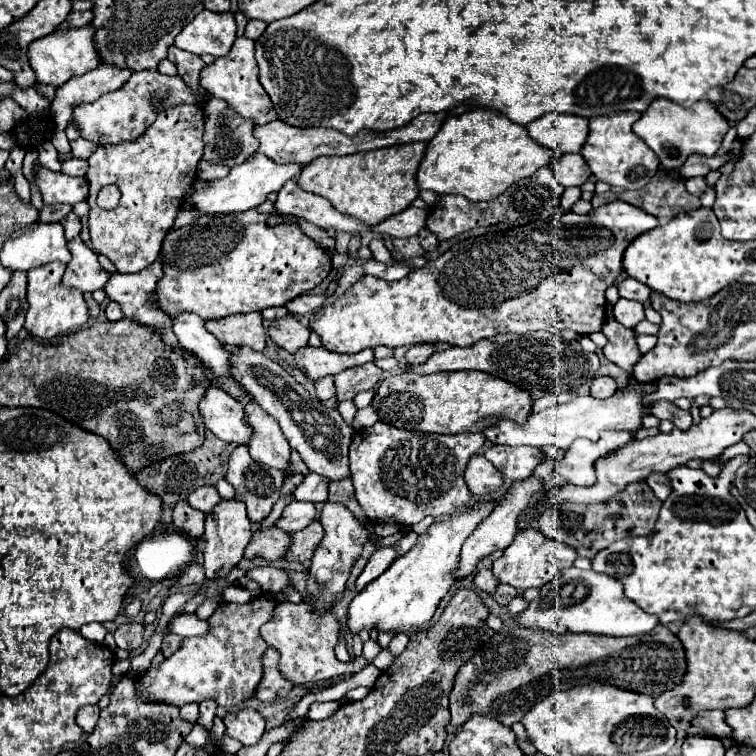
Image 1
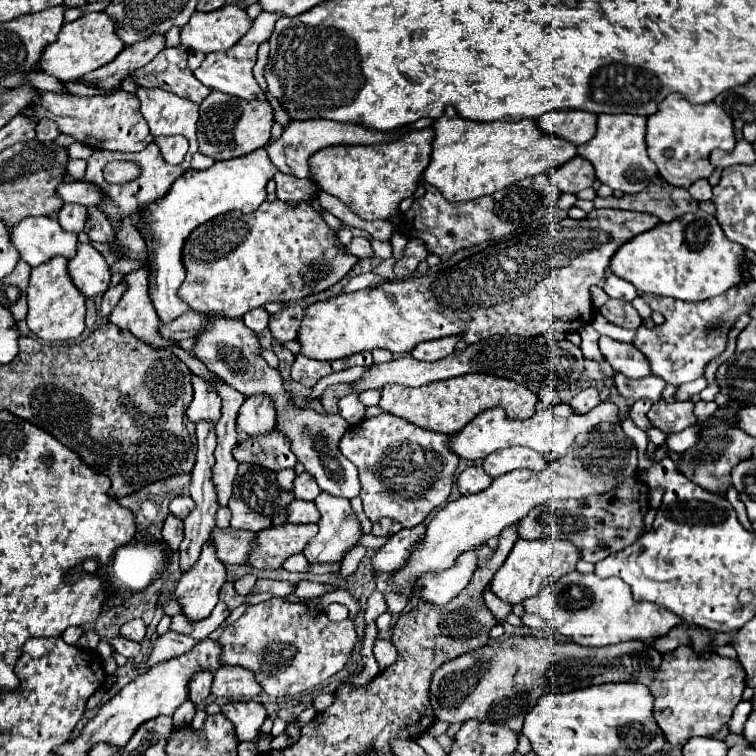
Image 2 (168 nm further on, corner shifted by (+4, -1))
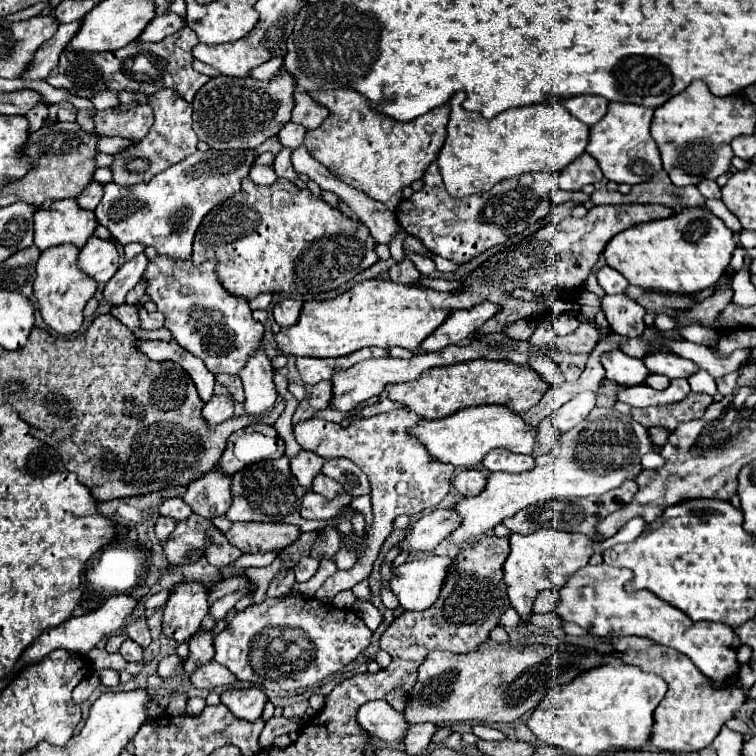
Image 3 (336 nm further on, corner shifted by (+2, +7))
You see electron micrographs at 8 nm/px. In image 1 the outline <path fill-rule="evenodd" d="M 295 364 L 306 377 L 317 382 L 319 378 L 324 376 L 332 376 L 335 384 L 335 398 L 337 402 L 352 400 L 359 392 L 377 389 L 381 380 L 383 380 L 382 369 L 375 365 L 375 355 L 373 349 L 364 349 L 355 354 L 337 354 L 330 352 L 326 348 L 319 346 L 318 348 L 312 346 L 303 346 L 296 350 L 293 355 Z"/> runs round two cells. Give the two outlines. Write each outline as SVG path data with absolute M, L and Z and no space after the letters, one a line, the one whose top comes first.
M308 345L296 350L293 356L297 368L313 382L324 376L333 377L348 368L363 366L375 359L373 349L364 349L355 354L337 354L322 346L316 348Z
M368 362L363 366L348 368L333 376L335 384L335 398L337 402L352 400L359 392L377 389L382 378L383 371Z

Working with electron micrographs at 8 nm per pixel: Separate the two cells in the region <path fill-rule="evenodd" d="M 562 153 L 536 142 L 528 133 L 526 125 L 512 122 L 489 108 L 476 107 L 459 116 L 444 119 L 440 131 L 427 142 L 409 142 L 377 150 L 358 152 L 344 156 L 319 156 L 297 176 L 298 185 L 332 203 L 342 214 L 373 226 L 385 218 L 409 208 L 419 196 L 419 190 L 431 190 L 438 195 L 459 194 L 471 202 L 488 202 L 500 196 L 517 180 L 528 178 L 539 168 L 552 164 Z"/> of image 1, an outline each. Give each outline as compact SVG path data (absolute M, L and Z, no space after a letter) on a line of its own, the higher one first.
M476 107L459 116L444 119L440 131L427 143L426 152L416 175L419 189L431 190L438 195L459 194L471 202L488 202L500 196L517 180L528 178L539 168L552 164L562 153L536 142L528 133L526 125L512 122L489 108Z
M409 142L344 156L319 156L297 176L298 185L332 203L342 214L373 226L409 208L419 196L416 175L424 159L427 142Z

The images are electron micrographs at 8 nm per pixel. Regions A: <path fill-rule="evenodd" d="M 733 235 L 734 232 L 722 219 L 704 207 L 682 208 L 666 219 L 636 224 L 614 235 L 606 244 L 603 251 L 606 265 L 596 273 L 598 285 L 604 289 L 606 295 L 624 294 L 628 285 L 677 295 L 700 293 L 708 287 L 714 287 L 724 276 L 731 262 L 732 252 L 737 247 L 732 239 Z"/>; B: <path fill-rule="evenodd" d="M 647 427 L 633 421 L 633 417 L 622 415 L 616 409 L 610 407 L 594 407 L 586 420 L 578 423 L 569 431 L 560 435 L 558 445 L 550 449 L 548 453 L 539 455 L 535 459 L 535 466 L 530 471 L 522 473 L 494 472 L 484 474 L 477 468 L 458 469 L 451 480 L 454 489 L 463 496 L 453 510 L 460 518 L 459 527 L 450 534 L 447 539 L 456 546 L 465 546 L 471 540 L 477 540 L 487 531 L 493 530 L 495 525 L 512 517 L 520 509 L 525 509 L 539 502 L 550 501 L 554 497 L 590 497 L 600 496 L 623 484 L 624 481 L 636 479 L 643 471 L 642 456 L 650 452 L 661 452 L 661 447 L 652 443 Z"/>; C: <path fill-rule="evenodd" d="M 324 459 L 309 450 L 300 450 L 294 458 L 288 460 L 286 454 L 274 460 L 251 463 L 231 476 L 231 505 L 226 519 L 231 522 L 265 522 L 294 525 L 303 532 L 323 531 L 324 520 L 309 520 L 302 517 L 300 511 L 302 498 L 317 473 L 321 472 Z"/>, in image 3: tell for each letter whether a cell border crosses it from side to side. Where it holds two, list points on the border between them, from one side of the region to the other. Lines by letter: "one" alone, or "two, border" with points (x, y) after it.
A: two, border (606, 265), (617, 270), (629, 284)
B: two, border (486, 474), (485, 484), (481, 491), (475, 496), (465, 496), (463, 498)
C: two, border (289, 460), (290, 471), (298, 482), (307, 489)

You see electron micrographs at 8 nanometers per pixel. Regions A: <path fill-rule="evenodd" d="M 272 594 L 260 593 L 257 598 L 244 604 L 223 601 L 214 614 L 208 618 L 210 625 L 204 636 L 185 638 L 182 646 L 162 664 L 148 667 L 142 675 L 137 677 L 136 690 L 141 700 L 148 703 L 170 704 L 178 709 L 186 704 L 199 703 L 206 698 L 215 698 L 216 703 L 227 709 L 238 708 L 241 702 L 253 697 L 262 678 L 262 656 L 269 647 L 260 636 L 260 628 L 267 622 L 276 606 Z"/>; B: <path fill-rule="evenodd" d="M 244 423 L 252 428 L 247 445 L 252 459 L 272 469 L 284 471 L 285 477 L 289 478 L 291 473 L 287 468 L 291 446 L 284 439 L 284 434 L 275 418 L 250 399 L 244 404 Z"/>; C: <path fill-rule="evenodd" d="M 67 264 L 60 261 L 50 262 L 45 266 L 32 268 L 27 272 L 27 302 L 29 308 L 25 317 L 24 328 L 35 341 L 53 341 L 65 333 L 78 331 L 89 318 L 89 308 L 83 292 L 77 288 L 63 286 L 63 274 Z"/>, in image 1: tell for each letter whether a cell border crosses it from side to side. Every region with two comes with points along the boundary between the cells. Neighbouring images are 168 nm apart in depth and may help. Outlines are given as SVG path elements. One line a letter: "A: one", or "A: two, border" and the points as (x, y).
A: one
B: one
C: one

